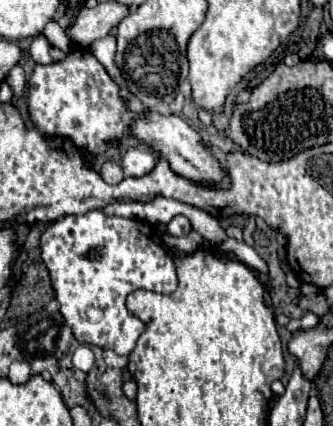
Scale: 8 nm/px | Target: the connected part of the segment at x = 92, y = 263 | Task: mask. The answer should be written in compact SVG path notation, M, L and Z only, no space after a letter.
M101 209L87 211L83 215L67 215L53 221L49 229L41 235L41 257L49 269L55 297L61 305L65 323L73 329L75 339L79 343L111 349L117 355L129 355L145 329L145 323L127 309L127 295L137 289L147 289L163 295L173 293L177 289L175 263L171 253L161 247L159 233L145 221L107 217Z

